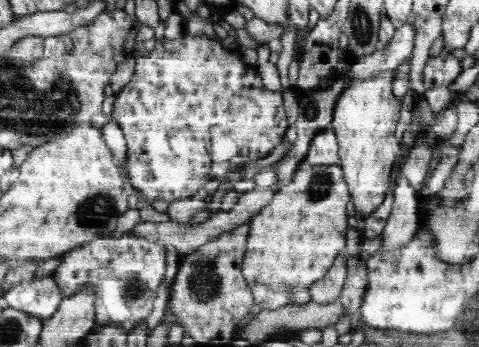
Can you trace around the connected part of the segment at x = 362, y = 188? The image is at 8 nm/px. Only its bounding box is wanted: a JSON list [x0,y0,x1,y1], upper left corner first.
[331,64,403,215]

